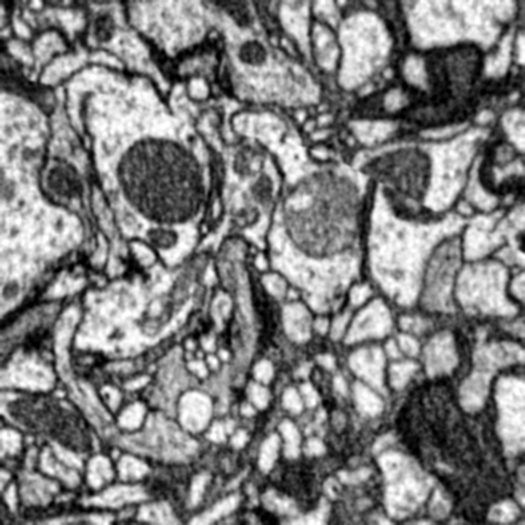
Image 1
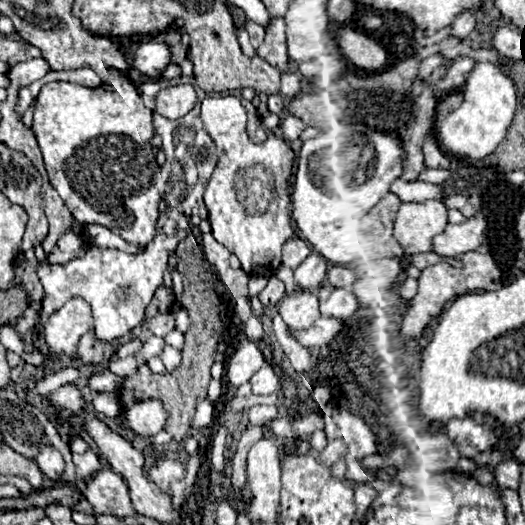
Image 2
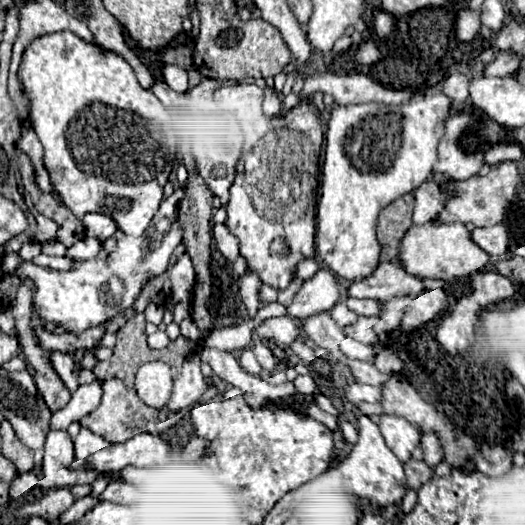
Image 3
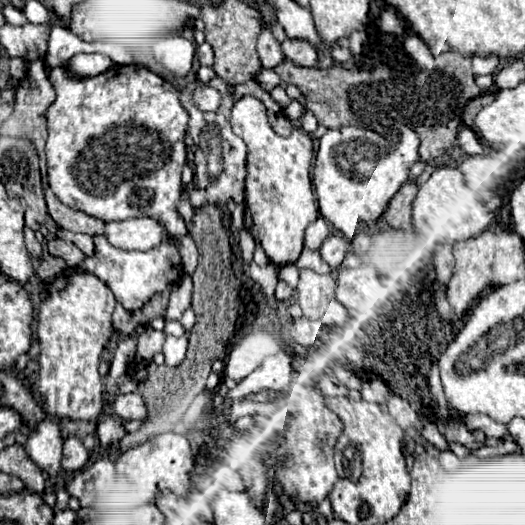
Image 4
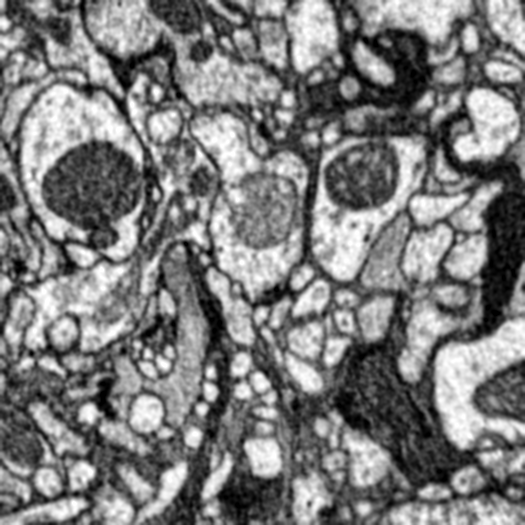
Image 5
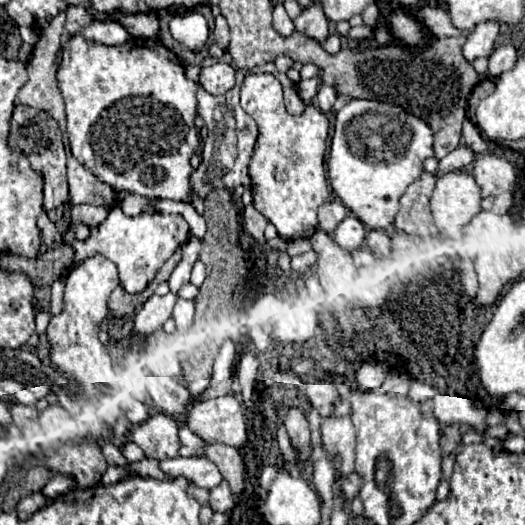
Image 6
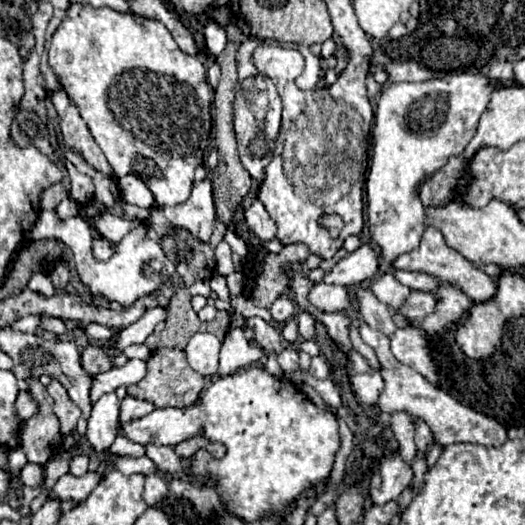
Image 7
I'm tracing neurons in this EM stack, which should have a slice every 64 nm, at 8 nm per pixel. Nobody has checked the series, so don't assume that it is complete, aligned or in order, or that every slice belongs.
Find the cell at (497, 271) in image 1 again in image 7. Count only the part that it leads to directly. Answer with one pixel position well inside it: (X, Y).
(495, 234)

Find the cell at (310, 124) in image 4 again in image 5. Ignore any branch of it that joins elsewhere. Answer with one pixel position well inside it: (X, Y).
(309, 140)

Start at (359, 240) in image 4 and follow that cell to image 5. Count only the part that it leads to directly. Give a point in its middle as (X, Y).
(344, 296)

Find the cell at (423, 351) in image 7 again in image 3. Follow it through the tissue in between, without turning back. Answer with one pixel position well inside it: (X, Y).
(387, 362)

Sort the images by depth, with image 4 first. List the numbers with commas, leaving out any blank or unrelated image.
4, 6, 2, 5, 1, 3, 7

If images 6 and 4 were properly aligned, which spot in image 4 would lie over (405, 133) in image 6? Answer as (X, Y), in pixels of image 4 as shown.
(400, 136)

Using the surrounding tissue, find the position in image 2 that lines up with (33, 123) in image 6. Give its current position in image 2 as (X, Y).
(14, 160)

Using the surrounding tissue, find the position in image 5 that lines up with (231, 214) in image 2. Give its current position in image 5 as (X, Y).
(238, 240)

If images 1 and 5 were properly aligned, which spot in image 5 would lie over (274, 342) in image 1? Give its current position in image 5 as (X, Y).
(219, 340)

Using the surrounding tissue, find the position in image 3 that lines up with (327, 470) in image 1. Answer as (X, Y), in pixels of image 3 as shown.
(317, 404)

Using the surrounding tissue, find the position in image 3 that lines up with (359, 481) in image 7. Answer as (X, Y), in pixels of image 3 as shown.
(355, 481)

